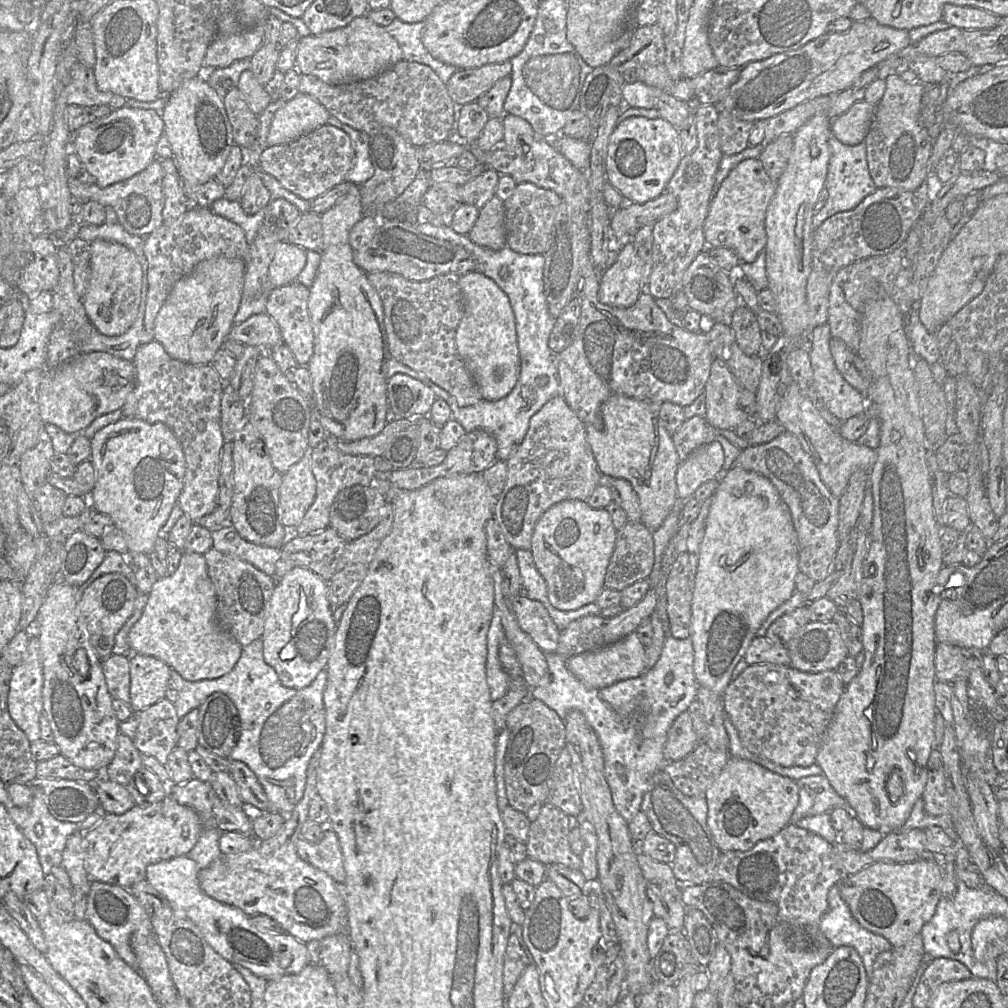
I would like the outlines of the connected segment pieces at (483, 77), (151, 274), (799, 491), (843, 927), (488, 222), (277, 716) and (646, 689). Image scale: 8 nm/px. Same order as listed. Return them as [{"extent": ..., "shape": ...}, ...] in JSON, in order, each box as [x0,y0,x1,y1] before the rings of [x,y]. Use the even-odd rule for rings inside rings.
[{"extent":[446,60,510,106],"shape":[[[510,60],[485,64],[477,68],[458,69],[446,83],[450,98],[457,106],[476,101],[498,80],[509,76]]]},{"extent":[144,206,249,336],"shape":[[[190,206],[173,224],[161,225],[144,239],[144,255],[148,262],[148,290],[144,312],[144,328],[153,336],[158,312],[168,298],[173,285],[189,274],[201,261],[226,256],[246,261],[249,244],[244,231],[234,222],[219,216],[209,208]]]},{"extent":[732,431,839,582],"shape":[[[785,431],[770,442],[750,445],[741,451],[732,467],[757,472],[771,481],[791,513],[798,537],[799,571],[815,582],[826,578],[839,546],[839,498],[822,482],[812,458],[803,450],[799,440]]]},{"extent":[819,885,891,977],"shape":[[[839,885],[830,888],[828,904],[828,910],[819,923],[821,931],[835,948],[843,945],[853,947],[860,955],[867,976],[870,977],[875,958],[881,952],[890,950],[891,943],[859,924],[843,900]]]},{"extent":[467,195,506,249],"shape":[[[496,195],[486,202],[467,235],[478,246],[502,249],[506,245],[504,202]]]},{"extent":[170,636,327,815],"shape":[[[261,636],[243,647],[233,669],[219,678],[191,682],[173,669],[170,675],[171,685],[178,692],[174,705],[179,719],[199,708],[215,692],[230,698],[239,713],[241,734],[229,760],[244,762],[255,773],[268,798],[270,812],[289,815],[303,797],[308,765],[324,738],[326,718],[323,692],[327,670],[320,671],[307,687],[292,689],[283,686],[275,670],[264,660]]]},{"extent":[530,635,698,823],"shape":[[[667,635],[662,653],[652,668],[647,669],[636,678],[622,680],[605,688],[593,688],[576,678],[567,668],[565,658],[557,653],[545,653],[551,682],[547,686],[531,688],[530,698],[542,701],[564,720],[571,710],[580,711],[595,731],[604,755],[604,775],[608,783],[616,811],[629,823],[640,812],[643,796],[648,788],[650,778],[663,769],[666,761],[663,749],[667,733],[674,720],[681,713],[688,711],[690,704],[696,699],[698,683],[694,674],[694,649],[691,636],[676,639]],[[667,673],[673,674],[670,684],[665,682]]]}]

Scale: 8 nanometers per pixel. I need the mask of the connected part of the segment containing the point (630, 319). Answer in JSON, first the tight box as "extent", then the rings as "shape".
{"extent":[557,258,714,430],"shape":[[[590,258],[583,267],[578,283],[576,297],[581,303],[578,332],[571,345],[557,355],[560,395],[585,425],[592,424],[598,430],[605,427],[601,406],[616,394],[640,400],[654,412],[658,412],[664,402],[682,407],[690,405],[704,391],[714,359],[704,331],[695,333],[673,324],[649,292],[642,292],[638,300],[628,308],[612,307],[600,302],[600,276]]]}

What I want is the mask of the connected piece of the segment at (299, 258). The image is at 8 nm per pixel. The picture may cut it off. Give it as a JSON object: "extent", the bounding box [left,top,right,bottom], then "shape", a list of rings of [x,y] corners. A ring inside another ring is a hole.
{"extent":[269,242,306,288],"shape":[[[277,242],[269,265],[269,278],[274,288],[294,282],[306,263],[305,249],[288,243]]]}

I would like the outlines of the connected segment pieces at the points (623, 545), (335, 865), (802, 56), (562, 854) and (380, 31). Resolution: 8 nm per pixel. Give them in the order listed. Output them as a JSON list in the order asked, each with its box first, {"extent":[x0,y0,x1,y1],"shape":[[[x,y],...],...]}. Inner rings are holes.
[{"extent":[604,520,654,591],"shape":[[[630,520],[617,530],[604,588],[622,591],[637,581],[648,580],[654,564],[652,532],[642,522]]]},{"extent":[296,829,346,886],"shape":[[[325,829],[319,843],[310,843],[300,837],[296,842],[298,856],[305,862],[324,871],[332,880],[341,886],[346,878],[343,855],[336,833]]]},{"extent":[719,17,910,121],"shape":[[[872,17],[853,21],[851,27],[845,32],[825,32],[796,50],[775,54],[742,67],[738,80],[720,102],[719,112],[721,109],[727,110],[733,117],[743,121],[765,121],[807,100],[847,89],[865,71],[877,66],[908,45],[910,45],[910,38],[907,30],[881,25]]]},{"extent":[526,803,581,870],"shape":[[[543,803],[538,817],[530,824],[526,842],[528,857],[549,866],[562,864],[580,870],[581,858],[574,854],[569,843],[568,815],[559,808]]]},{"extent":[295,15,402,85],"shape":[[[363,15],[355,17],[345,27],[300,37],[295,68],[300,74],[313,75],[327,84],[337,85],[373,78],[402,58],[398,42],[383,26]]]}]

